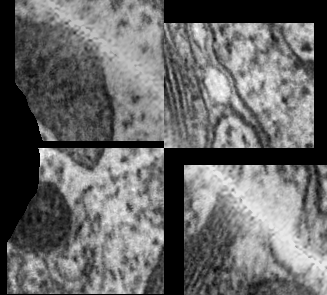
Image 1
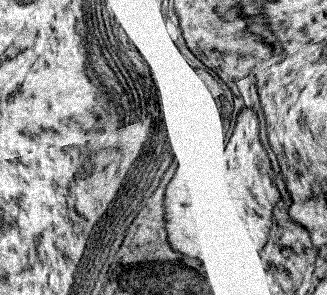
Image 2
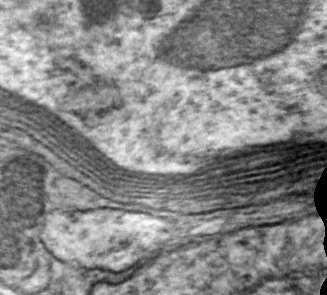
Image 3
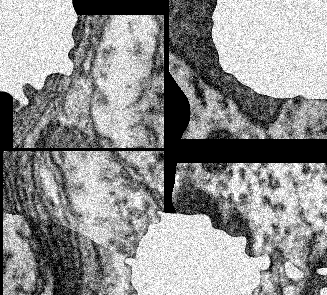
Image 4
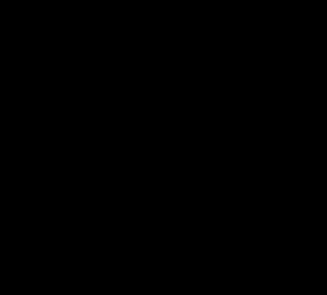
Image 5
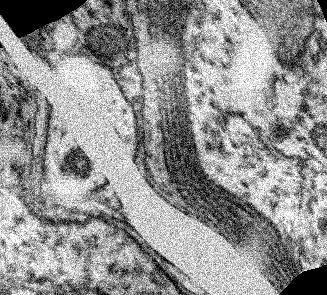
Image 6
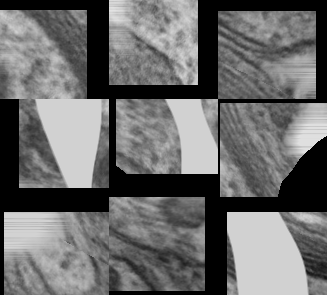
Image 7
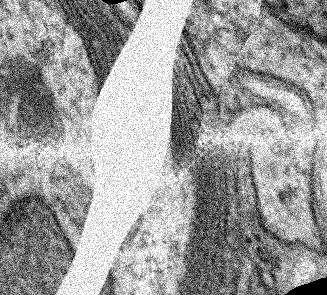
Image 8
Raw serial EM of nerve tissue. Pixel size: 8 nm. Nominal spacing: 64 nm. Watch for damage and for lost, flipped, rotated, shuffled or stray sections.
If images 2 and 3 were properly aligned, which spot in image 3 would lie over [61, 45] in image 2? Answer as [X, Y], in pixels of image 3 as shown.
[273, 121]

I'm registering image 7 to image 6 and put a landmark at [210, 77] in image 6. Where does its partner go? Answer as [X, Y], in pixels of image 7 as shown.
[60, 94]

